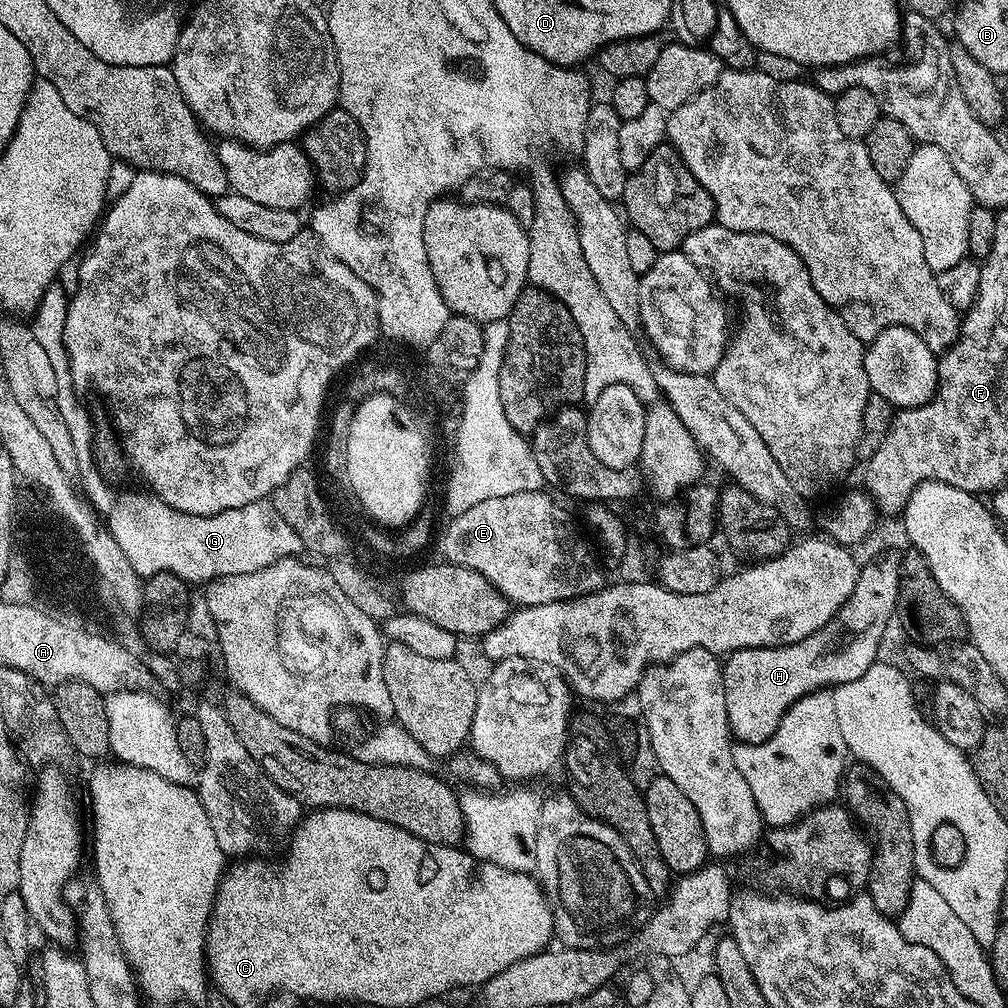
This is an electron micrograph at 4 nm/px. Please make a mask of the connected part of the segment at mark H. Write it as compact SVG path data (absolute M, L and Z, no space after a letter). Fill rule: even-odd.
M884 554L869 564L861 567L854 590L846 602L814 634L802 638L796 644L779 644L777 648L743 648L731 653L723 661L724 693L726 694L726 718L728 728L733 737L741 744L761 744L766 742L778 730L786 710L803 696L812 692L831 689L838 684L854 682L854 678L862 678L872 664L877 663L879 643L882 642L882 632L886 630L889 619L897 615L896 603L900 593L900 562L899 559Z

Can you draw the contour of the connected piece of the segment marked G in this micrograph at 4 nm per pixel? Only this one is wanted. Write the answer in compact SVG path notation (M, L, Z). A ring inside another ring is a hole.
M144 492L117 495L114 508L106 516L108 533L141 578L169 572L178 574L189 585L204 586L230 574L250 574L253 568L296 558L305 551L298 534L290 530L282 514L268 500L209 516L195 516L170 508L155 495Z

